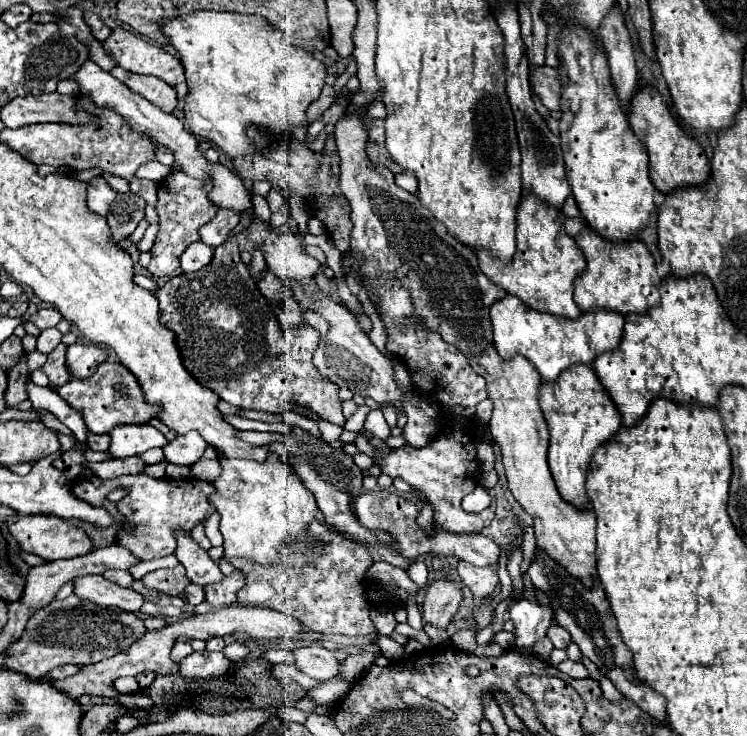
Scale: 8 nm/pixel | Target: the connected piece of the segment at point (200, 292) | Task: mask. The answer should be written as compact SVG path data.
M246 215L240 219L234 235L214 251L208 267L196 273L180 273L156 291L160 319L176 333L188 373L230 405L278 413L278 399L284 395L342 427L346 419L338 397L340 387L312 365L312 353L320 341L318 331L304 325L300 333L286 335L268 301L250 279L248 265L240 259L236 233L244 231L248 221Z

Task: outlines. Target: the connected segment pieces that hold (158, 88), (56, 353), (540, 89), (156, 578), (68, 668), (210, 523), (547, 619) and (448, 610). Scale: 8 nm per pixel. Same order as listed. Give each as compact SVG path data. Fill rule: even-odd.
M114 67L112 77L116 77L118 81L122 81L124 85L128 85L128 89L132 89L132 93L140 93L144 99L148 99L152 105L156 105L158 109L162 109L164 113L172 113L176 107L176 91L166 85L164 81L152 77L152 75L136 75L136 73L128 73L124 69Z
M60 343L50 355L48 355L48 361L46 365L42 367L46 371L46 375L50 377L50 383L60 387L64 383L68 383L72 379L72 373L66 365L66 345Z
M548 65L534 67L530 71L530 85L532 85L532 91L542 99L548 111L560 109L560 77L556 69Z
M176 565L172 569L152 571L142 581L144 581L144 585L148 589L160 591L160 593L168 593L168 595L182 595L186 585L190 583L190 579L186 577L186 571L184 571L182 565Z
M62 665L62 667L52 669L48 675L50 675L52 679L66 679L66 677L74 675L78 669L80 669L80 667L76 667L76 665Z
M217 512L212 514L205 522L205 532L213 547L222 546L224 539L219 530L220 516Z
M522 599L512 603L508 613L516 627L516 647L522 651L532 651L534 643L546 637L546 631L552 625L552 609L548 605Z
M444 577L434 579L428 589L422 603L422 617L424 621L446 629L446 625L452 621L454 613L458 611L462 601L462 587L458 577Z

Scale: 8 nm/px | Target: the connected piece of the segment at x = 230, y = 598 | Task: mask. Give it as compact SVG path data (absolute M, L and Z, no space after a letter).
M240 571L232 573L232 575L224 575L222 581L206 585L204 593L206 593L206 601L214 607L226 607L232 605L236 601L236 593L244 587L246 579Z

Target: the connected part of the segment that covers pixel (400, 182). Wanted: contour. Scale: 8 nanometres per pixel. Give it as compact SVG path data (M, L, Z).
M404 171L404 173L398 173L396 175L396 185L406 189L408 193L416 195L418 193L418 181L416 181L416 175L412 171Z

